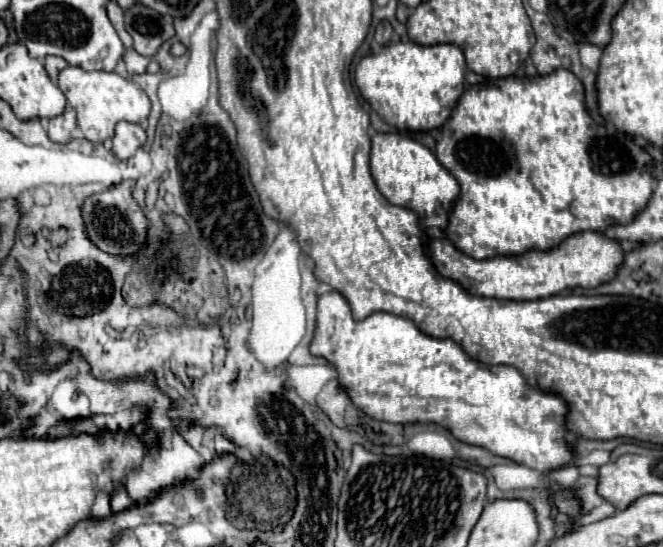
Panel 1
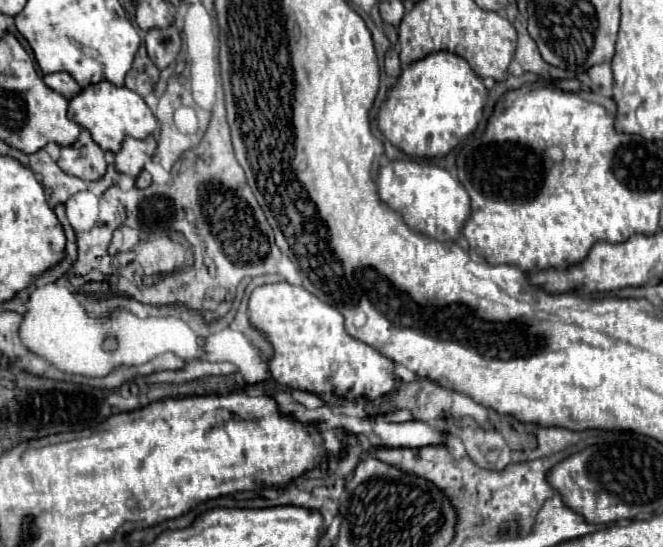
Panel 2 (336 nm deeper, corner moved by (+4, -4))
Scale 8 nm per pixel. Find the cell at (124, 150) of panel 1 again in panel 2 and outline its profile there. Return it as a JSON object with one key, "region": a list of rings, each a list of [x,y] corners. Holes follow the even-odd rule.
{"region":[[[126,137],[122,143],[122,149],[116,153],[116,169],[120,173],[126,173],[130,177],[136,177],[144,163],[154,155],[156,151],[156,141],[154,137],[146,137],[146,139],[134,139],[134,137]]]}

